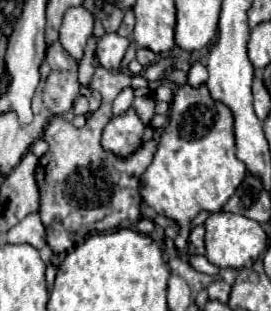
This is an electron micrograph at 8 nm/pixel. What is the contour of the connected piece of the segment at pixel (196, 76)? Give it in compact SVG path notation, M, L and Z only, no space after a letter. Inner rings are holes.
M193 62L187 76L189 76L187 82L189 82L191 86L201 86L201 84L207 82L207 68L205 68L201 62Z

